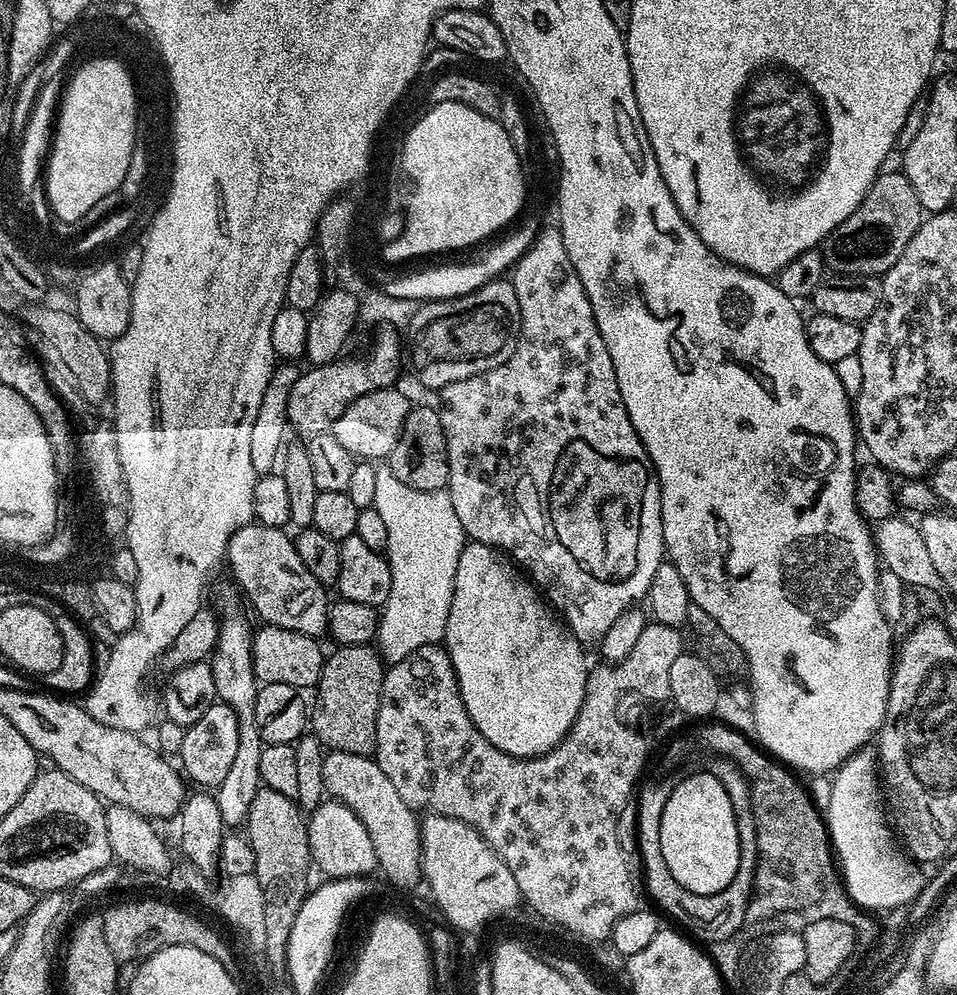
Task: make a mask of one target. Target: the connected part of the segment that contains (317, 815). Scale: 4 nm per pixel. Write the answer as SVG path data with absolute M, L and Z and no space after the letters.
M325 799L307 819L309 834L309 850L311 863L321 868L325 877L334 880L346 878L371 877L371 872L377 871L376 855L374 854L374 842L370 834L366 832L366 826L358 818L350 806L346 806L340 800Z

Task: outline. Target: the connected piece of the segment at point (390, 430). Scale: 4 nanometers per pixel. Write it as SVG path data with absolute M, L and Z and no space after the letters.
M393 386L374 390L365 396L358 396L353 404L342 410L331 433L345 450L350 450L352 456L364 462L384 462L391 457L392 451L398 446L410 411L410 403L398 389Z

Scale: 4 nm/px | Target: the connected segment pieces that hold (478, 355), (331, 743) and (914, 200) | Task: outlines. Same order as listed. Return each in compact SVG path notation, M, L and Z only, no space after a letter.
M504 278L491 280L465 296L421 303L416 309L408 324L406 348L417 378L433 390L502 366L522 342L518 298L512 283Z
M343 646L335 649L337 652L327 657L324 669L320 675L320 683L315 689L316 708L310 712L310 728L325 749L346 754L362 754L372 756L376 750L376 723L378 722L378 706L380 705L380 691L384 685L386 664L375 647Z
M881 171L876 181L870 186L866 198L824 240L822 251L824 263L840 276L879 276L902 258L902 250L918 230L922 219L922 209L914 186L904 177L903 171Z

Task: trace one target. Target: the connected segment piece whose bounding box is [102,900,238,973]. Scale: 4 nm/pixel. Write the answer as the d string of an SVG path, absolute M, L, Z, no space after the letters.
M128 900L125 904L114 905L108 913L103 913L102 921L106 943L117 961L139 961L141 957L147 958L166 946L194 946L194 950L202 950L202 954L210 954L210 958L222 962L228 972L237 971L237 962L225 951L224 944L218 939L220 932L172 904L163 904L160 900Z

